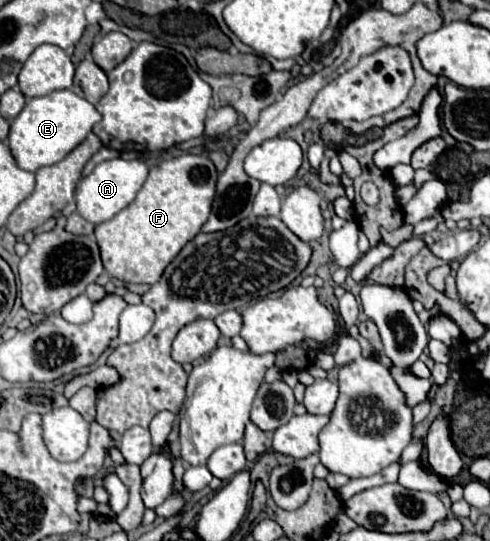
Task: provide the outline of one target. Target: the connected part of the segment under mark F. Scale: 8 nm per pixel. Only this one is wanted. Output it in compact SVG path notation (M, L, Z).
M184 153L154 165L136 199L110 221L96 225L94 233L106 271L126 283L158 283L178 251L206 223L216 195L216 181L218 171L206 155Z

